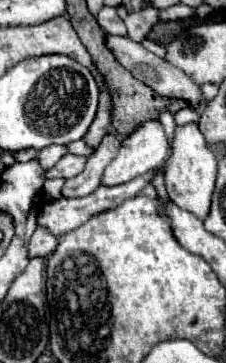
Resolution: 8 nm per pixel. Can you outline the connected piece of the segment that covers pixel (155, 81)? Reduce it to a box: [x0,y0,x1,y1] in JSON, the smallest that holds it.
[105,34,203,108]

